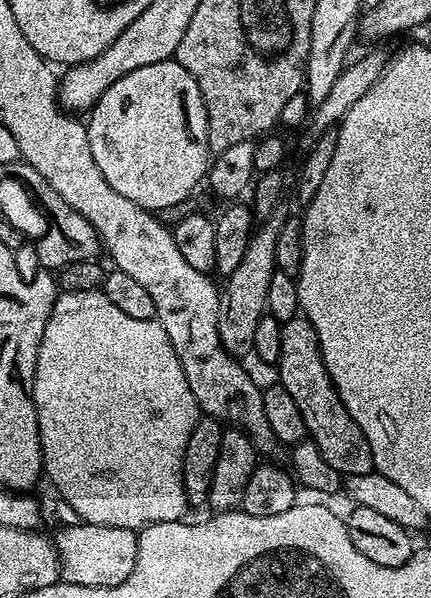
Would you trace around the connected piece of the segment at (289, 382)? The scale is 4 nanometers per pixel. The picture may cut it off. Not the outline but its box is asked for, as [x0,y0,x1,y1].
[275,313,374,477]

